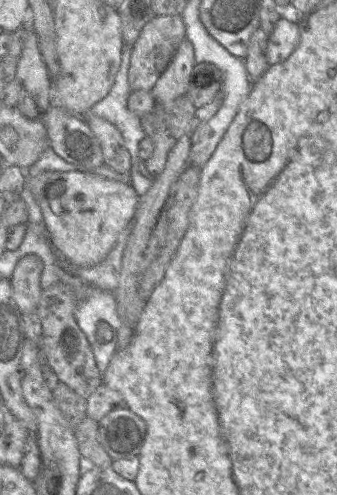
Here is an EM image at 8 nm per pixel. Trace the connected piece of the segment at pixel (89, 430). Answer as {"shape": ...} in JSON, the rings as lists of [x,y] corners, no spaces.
{"shape":[[[86,416],[74,429],[74,434],[81,455],[81,466],[84,468],[84,472],[94,467],[102,469],[112,467],[113,460],[98,440],[98,422]]]}

